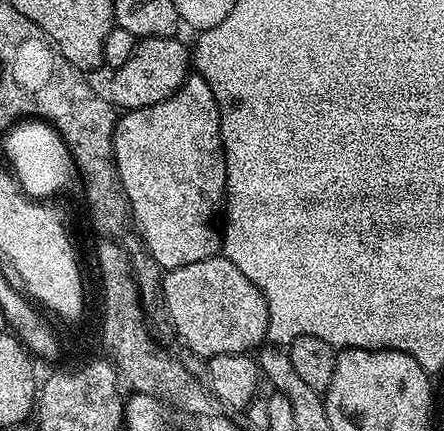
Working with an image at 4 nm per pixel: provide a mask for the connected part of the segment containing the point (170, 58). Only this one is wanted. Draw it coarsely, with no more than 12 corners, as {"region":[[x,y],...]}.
{"region":[[178,36],[140,38],[113,71],[119,111],[168,100],[192,70]]}

